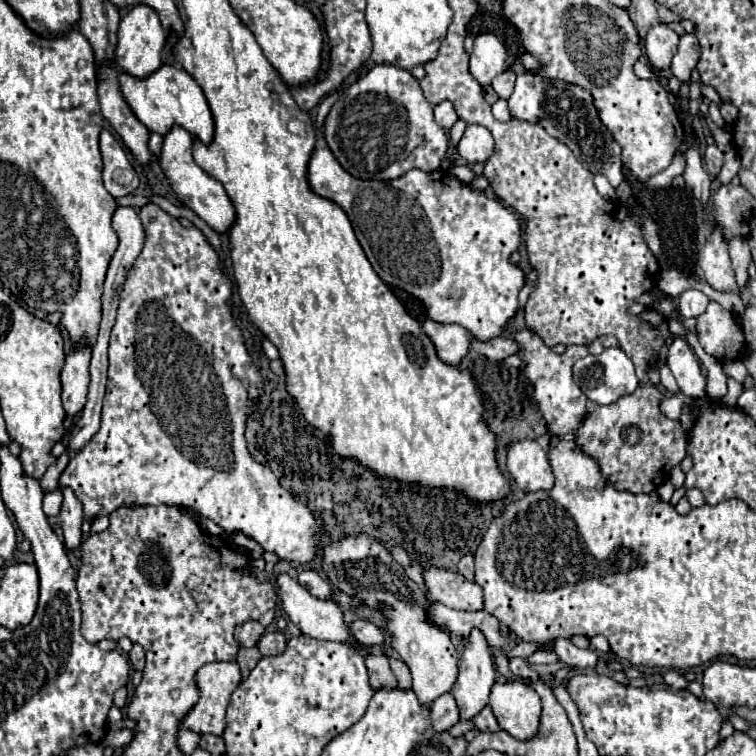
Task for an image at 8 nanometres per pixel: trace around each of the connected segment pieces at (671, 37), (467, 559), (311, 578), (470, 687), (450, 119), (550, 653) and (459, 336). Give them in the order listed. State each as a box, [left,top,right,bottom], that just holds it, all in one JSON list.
[[645,24,679,70],[459,552,473,580],[297,570,331,600],[453,630,497,720],[433,100,457,130],[529,650,559,664],[423,320,469,366]]

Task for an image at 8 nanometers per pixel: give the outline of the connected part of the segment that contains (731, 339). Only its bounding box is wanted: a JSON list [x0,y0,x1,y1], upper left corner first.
[696,302,745,362]

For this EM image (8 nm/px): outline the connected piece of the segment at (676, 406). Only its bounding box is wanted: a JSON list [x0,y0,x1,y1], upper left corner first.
[659,394,693,420]

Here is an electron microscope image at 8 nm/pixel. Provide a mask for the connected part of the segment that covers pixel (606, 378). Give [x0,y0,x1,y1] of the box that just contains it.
[573,348,639,404]

